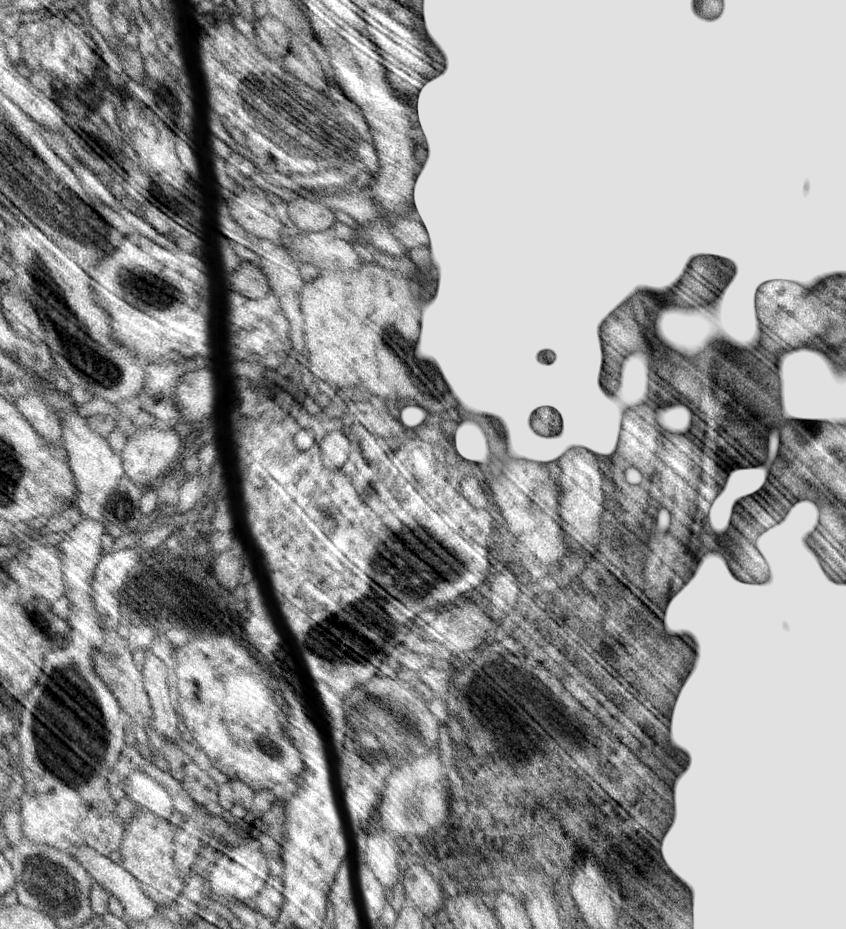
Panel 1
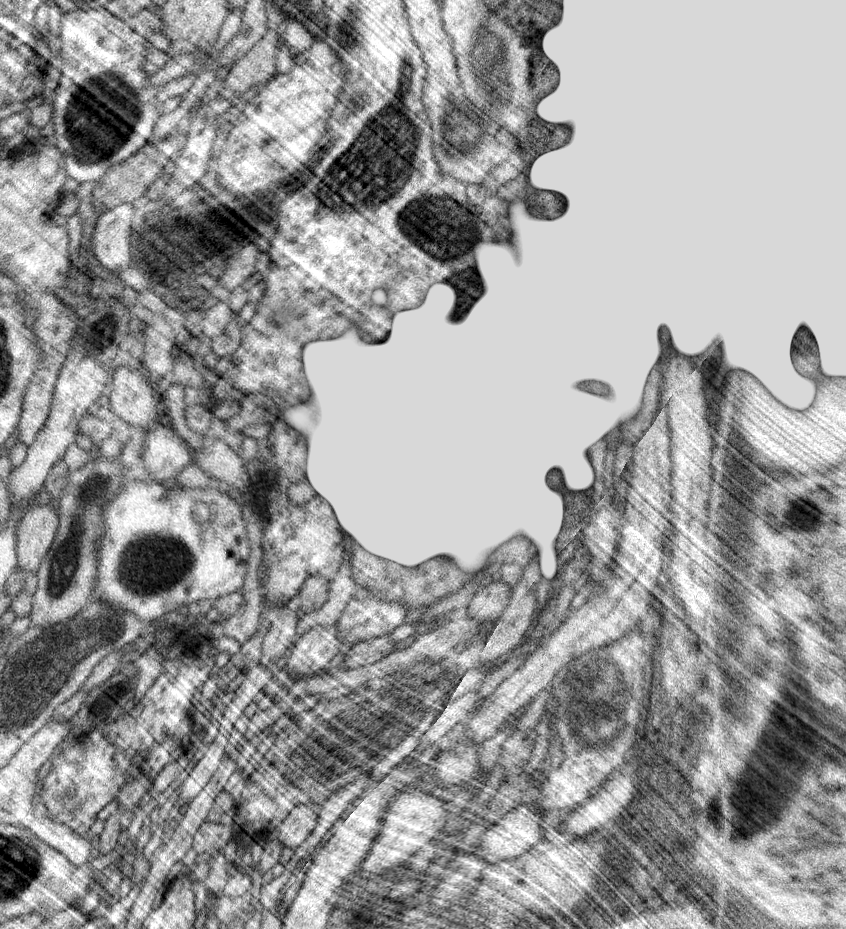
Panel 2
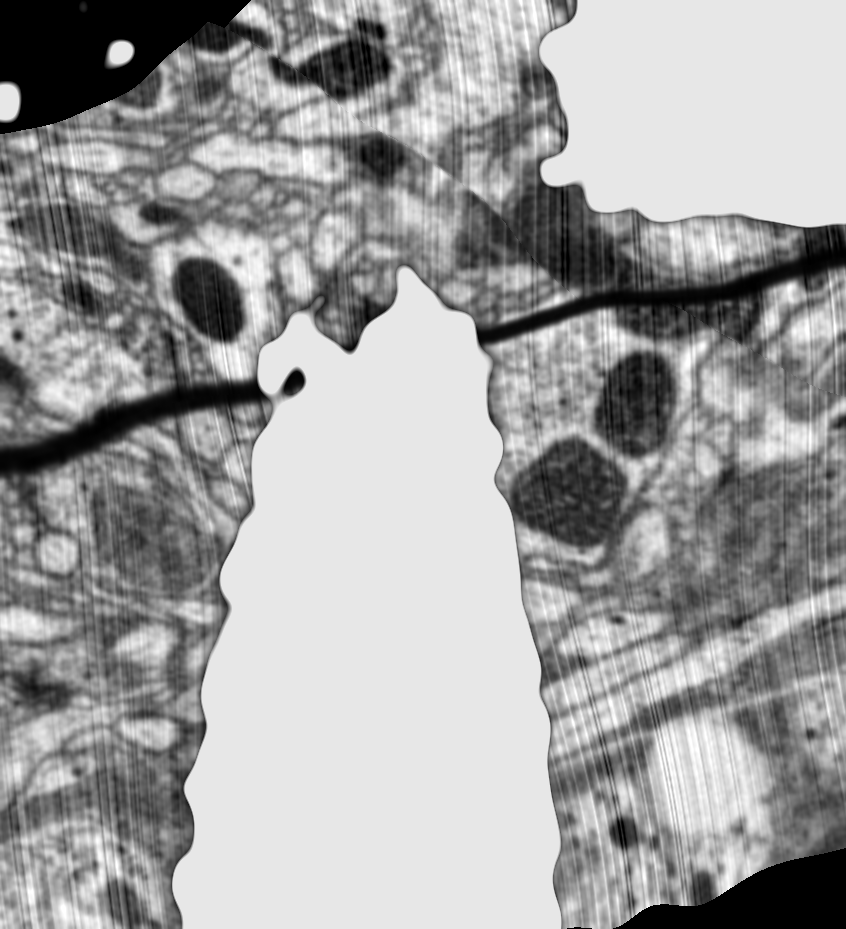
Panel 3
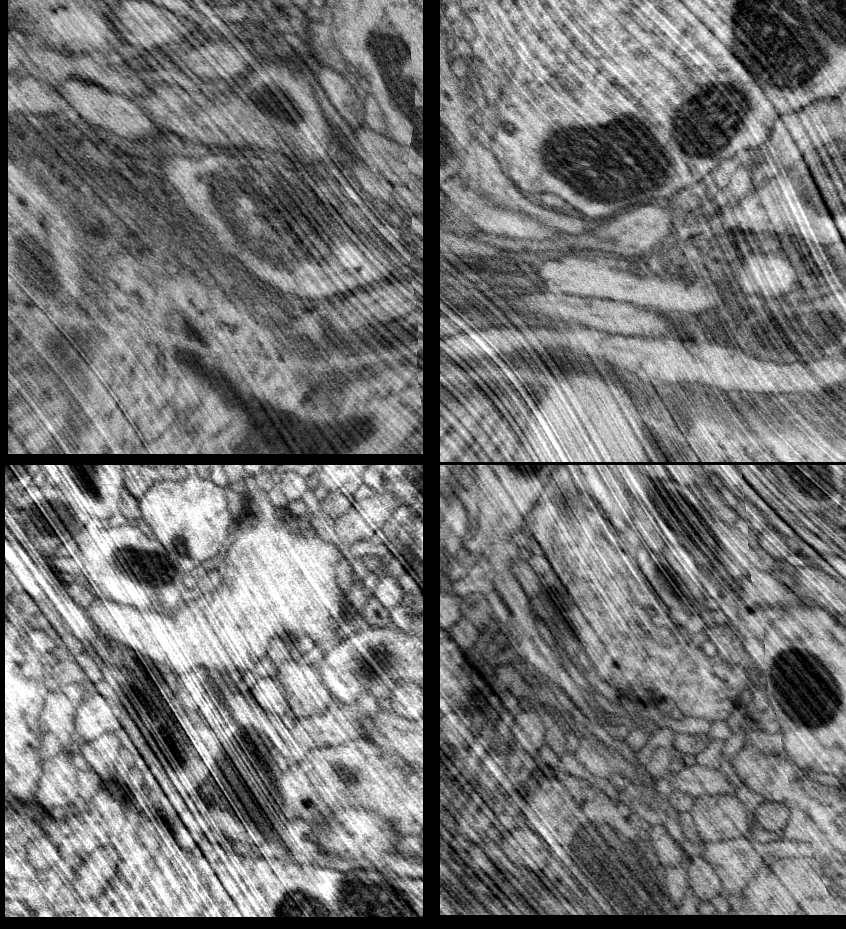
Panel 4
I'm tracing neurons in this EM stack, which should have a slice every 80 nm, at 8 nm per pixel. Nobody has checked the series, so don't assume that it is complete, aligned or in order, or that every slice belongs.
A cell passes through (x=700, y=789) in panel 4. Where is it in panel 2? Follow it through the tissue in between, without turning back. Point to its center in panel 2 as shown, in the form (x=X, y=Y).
(x=278, y=636)

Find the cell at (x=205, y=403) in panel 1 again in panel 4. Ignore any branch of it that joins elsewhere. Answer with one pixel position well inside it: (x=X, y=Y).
(x=58, y=713)

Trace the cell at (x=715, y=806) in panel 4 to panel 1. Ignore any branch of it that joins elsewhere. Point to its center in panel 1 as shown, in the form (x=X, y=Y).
(x=252, y=211)

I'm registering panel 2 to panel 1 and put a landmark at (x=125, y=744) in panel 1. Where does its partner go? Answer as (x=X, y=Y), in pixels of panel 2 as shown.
(x=166, y=104)

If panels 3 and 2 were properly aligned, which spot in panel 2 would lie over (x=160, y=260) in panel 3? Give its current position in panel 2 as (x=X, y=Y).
(x=97, y=602)

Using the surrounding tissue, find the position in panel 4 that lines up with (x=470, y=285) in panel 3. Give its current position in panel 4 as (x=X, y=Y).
(x=197, y=819)

